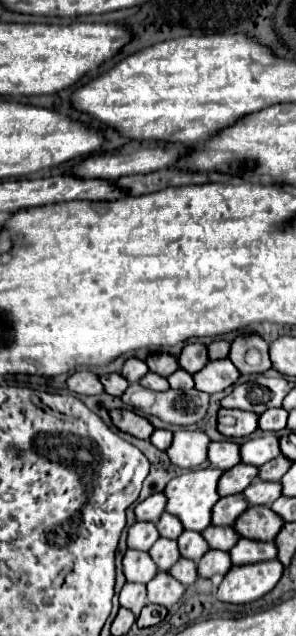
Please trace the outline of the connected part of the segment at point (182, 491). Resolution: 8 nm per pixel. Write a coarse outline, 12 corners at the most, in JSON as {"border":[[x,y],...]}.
{"border":[[223,470],[185,472],[167,484],[167,512],[203,532]]}

